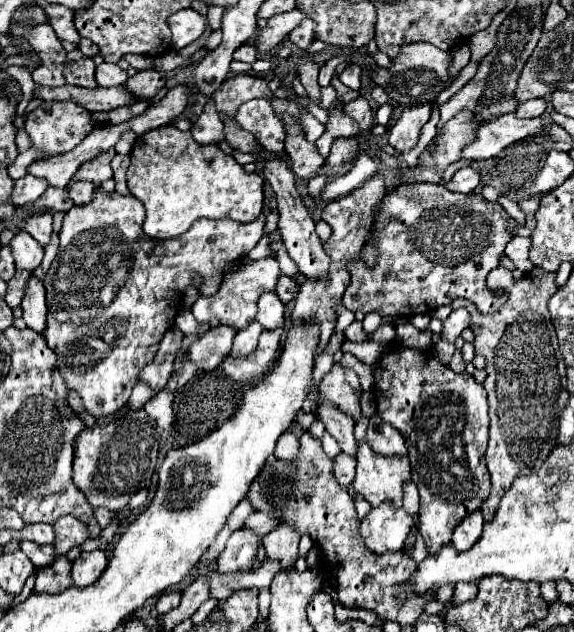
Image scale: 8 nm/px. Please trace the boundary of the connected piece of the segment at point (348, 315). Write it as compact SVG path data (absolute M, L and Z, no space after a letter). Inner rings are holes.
M337 302L333 306L337 310L337 322L335 322L335 332L343 332L353 320L355 320L355 314L351 310L345 310L343 302Z

